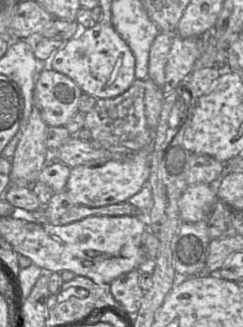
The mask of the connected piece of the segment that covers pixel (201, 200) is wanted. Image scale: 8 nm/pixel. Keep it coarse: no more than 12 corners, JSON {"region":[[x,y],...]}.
{"region":[[190,184],[178,208],[182,223],[207,220],[217,195],[209,184]]}

